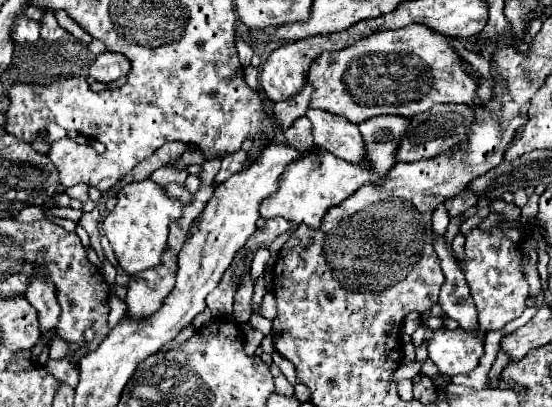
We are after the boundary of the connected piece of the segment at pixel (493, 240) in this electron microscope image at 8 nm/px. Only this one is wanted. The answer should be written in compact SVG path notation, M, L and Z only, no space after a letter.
M501 227L492 229L490 233L482 229L472 229L466 235L466 257L460 267L474 297L482 331L502 329L506 323L520 317L526 309L524 301L528 297L528 283L520 271L520 255L520 245L512 243Z

